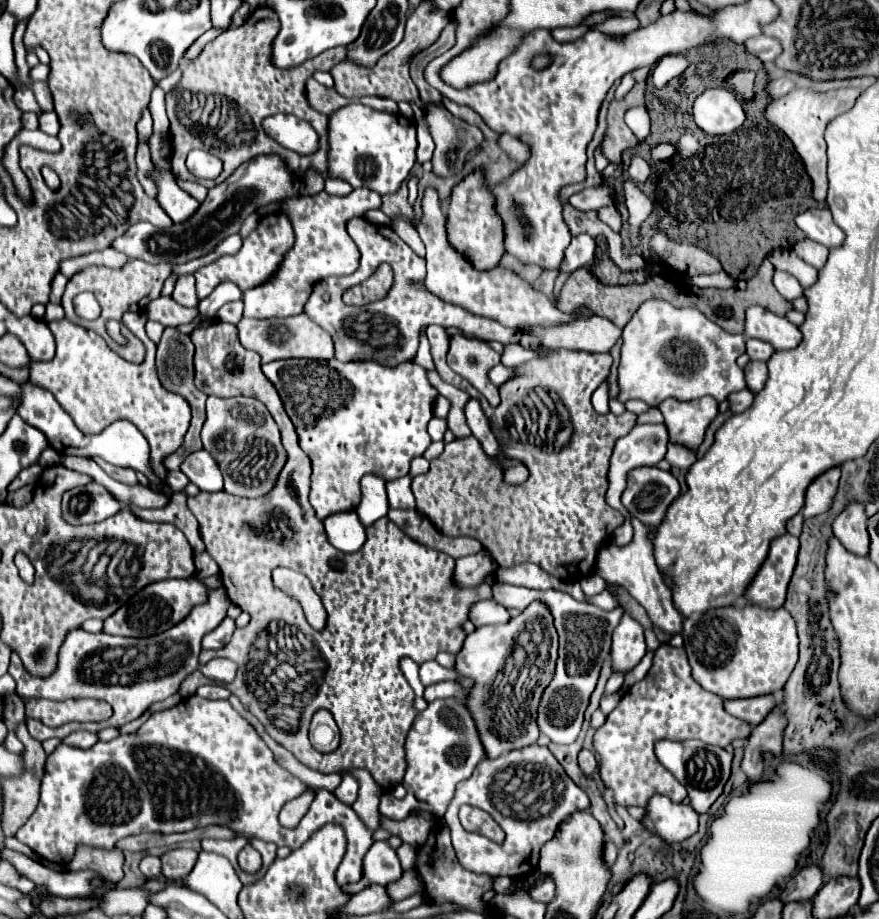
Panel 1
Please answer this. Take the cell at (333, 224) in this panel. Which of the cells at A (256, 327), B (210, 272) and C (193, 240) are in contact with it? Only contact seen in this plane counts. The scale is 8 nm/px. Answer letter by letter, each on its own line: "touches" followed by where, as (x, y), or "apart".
A: touches (285, 317)
B: touches (283, 254)
C: touches (290, 197)

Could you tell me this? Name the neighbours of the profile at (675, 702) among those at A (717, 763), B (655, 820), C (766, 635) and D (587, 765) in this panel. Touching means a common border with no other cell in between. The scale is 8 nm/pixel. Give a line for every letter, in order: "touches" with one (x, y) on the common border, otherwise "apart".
A: touches (679, 740)
B: touches (663, 795)
C: touches (696, 681)
D: touches (595, 754)

